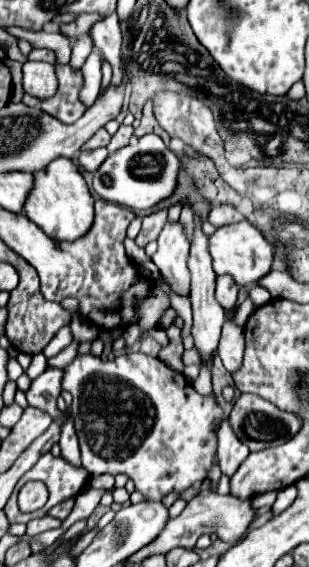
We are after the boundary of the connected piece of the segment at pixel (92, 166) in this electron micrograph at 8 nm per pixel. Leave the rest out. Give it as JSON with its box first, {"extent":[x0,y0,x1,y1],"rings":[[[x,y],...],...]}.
{"extent":[80,148,108,172],"rings":[[[96,148],[96,150],[92,150],[92,152],[88,152],[88,150],[84,150],[84,152],[80,152],[80,164],[82,164],[82,168],[84,170],[88,170],[88,172],[94,172],[94,170],[98,170],[98,166],[106,160],[106,156],[108,156],[108,150],[106,148]]]}

